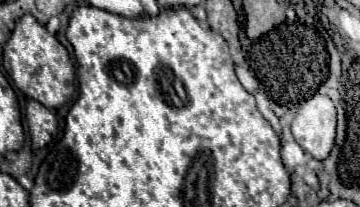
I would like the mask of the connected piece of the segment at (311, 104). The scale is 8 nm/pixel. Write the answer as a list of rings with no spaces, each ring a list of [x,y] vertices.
[[[313,95],[301,103],[291,131],[299,147],[313,159],[327,159],[335,145],[337,111],[329,97]]]

